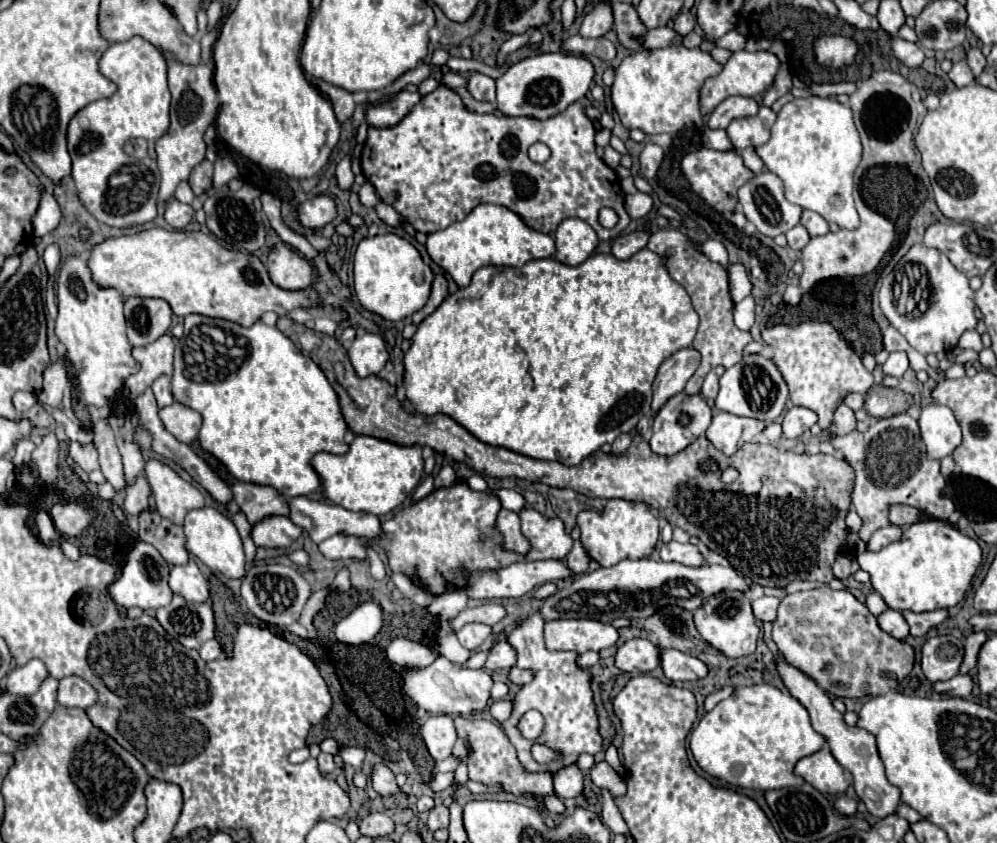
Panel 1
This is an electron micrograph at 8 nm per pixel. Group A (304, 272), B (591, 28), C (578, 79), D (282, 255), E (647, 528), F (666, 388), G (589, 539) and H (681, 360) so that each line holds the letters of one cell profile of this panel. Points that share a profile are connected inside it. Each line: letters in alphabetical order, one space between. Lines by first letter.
A D
B
C
E G
F H

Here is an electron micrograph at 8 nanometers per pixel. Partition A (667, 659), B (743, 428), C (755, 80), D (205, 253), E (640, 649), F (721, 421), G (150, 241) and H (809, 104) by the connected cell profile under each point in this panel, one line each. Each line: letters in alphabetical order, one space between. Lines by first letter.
A
B F
C
D G
E
H

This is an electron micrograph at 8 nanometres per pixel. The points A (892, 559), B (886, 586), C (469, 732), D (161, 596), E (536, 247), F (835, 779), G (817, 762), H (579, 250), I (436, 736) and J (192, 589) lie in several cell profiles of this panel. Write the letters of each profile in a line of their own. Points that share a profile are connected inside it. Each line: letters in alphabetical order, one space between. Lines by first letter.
A B
C
D
E
F G
H
I
J

